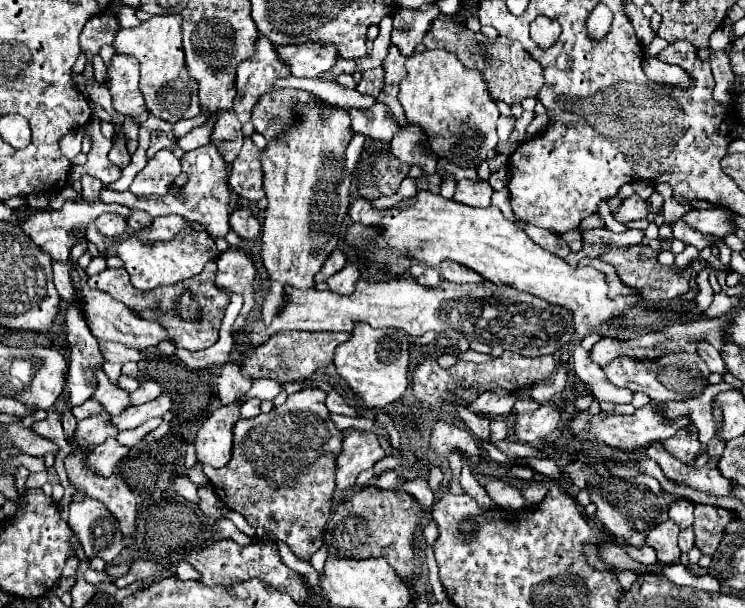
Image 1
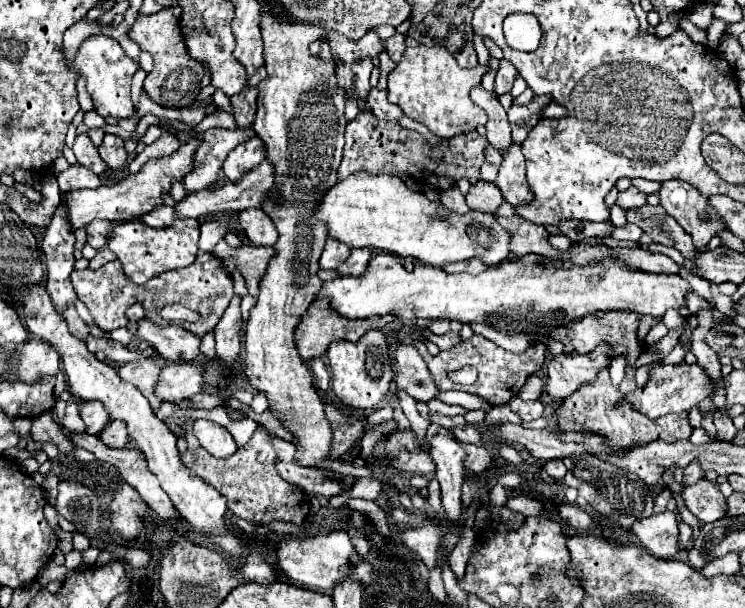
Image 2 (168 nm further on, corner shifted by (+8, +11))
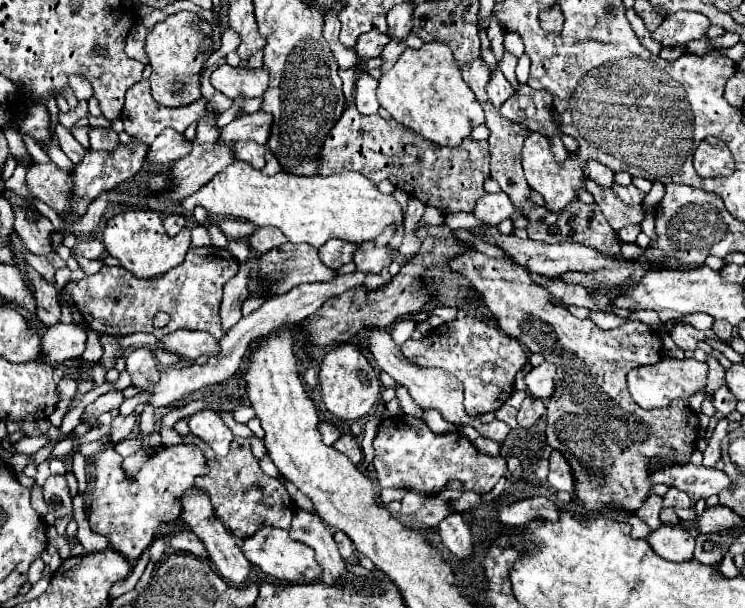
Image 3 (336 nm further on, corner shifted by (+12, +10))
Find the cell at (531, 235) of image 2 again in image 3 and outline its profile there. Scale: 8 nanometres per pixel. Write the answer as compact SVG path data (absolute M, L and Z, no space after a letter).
M458 212L454 214L447 215L445 217L445 223L451 228L451 229L468 229L471 231L474 231L474 233L478 233L480 235L480 229L484 227L484 225L487 225L483 221L480 221L472 213L466 213L466 212Z

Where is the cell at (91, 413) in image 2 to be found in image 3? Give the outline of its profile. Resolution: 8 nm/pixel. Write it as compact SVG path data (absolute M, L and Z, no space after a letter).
M108 391L104 395L100 395L92 405L86 407L86 415L90 417L100 417L102 413L106 411L112 411L112 409L118 409L124 401L124 395L122 391Z

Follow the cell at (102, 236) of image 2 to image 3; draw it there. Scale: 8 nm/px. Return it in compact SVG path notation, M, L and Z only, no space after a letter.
M90 237L90 239L82 239L78 245L76 245L76 255L82 255L86 259L98 259L102 257L104 253L104 243L98 241L96 237Z

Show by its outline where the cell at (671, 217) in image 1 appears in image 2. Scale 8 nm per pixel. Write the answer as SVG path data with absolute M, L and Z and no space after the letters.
M668 180L660 188L660 204L692 236L698 248L724 230L724 222L708 206L708 200L688 182Z

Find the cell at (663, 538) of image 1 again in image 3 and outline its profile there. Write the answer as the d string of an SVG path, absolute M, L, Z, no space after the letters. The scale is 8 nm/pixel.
M662 525L646 537L656 553L666 561L688 561L694 557L694 537L682 527Z

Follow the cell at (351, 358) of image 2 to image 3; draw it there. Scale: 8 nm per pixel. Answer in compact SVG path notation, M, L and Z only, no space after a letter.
M340 345L332 349L320 365L318 381L320 381L320 395L326 411L344 421L358 421L370 415L382 391L378 371L366 361L366 357L360 353L356 345Z

